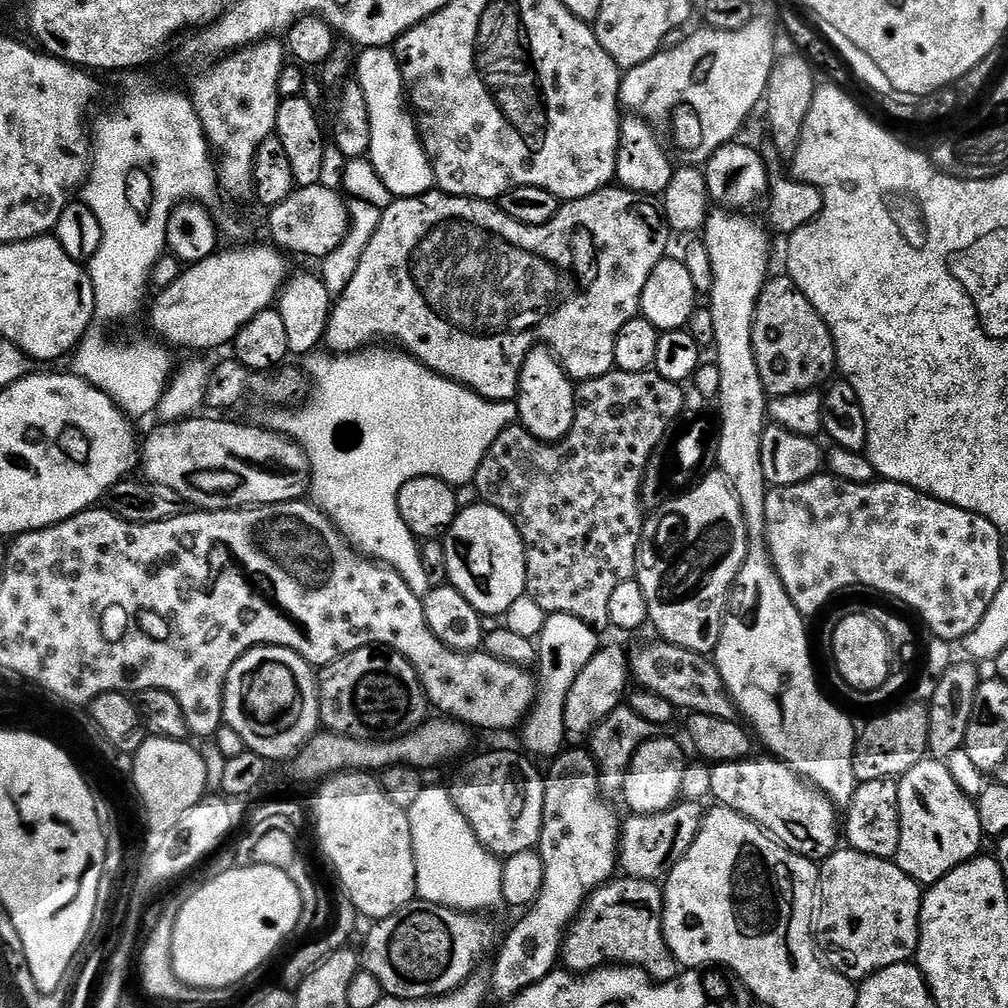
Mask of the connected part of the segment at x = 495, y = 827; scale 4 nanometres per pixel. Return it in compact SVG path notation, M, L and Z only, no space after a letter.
M484 752L465 762L464 773L452 780L450 795L466 822L470 822L480 845L497 858L507 858L531 852L540 843L544 817L544 781L542 772L516 752Z

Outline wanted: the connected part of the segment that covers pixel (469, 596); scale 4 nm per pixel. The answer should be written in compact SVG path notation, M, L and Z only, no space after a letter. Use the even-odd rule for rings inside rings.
M476 502L473 508L457 511L456 520L442 536L446 550L446 580L481 617L503 617L525 595L526 554L524 543L510 518L502 510Z

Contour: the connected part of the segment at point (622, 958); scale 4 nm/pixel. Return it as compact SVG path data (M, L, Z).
M618 878L589 896L583 908L569 923L564 937L562 964L573 974L595 972L605 966L631 966L640 968L657 982L667 982L681 975L682 966L674 958L664 937L664 890L654 880Z

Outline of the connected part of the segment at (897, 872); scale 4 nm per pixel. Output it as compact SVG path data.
M844 846L830 853L819 865L818 919L814 924L817 949L829 968L859 982L886 966L903 964L916 955L920 941L921 885L912 880L892 860L862 854Z

